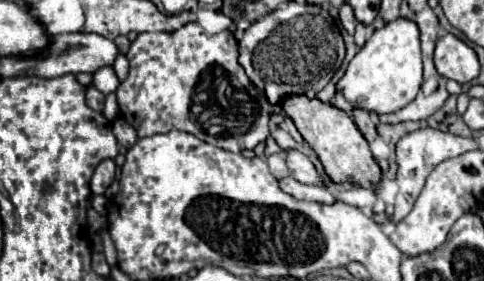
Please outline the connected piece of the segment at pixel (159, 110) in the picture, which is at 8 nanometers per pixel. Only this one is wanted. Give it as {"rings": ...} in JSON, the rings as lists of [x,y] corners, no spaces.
{"rings":[[[188,23],[172,33],[140,33],[126,57],[130,61],[130,75],[120,83],[116,95],[124,121],[136,129],[138,137],[178,129],[226,151],[240,153],[242,149],[254,149],[270,135],[268,121],[270,115],[280,111],[280,105],[270,105],[264,91],[256,89],[246,77],[238,63],[238,41],[232,31],[210,35],[198,23]]]}

